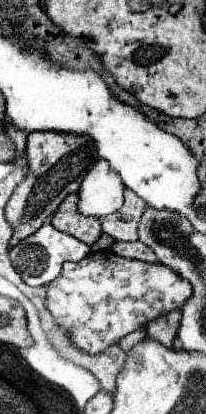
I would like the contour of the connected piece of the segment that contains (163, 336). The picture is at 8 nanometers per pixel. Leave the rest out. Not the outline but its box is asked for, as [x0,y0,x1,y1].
[147,310,181,346]

